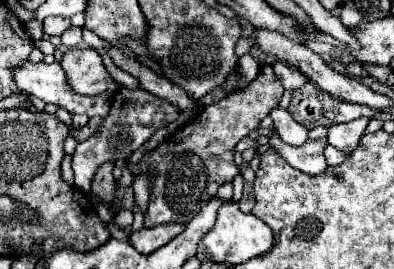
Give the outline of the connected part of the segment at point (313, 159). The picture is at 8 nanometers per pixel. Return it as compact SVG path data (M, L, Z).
M307 140L303 146L297 146L297 148L295 146L273 146L273 150L279 152L279 156L283 156L287 164L311 176L323 174L327 170L323 148L325 144L317 140Z

